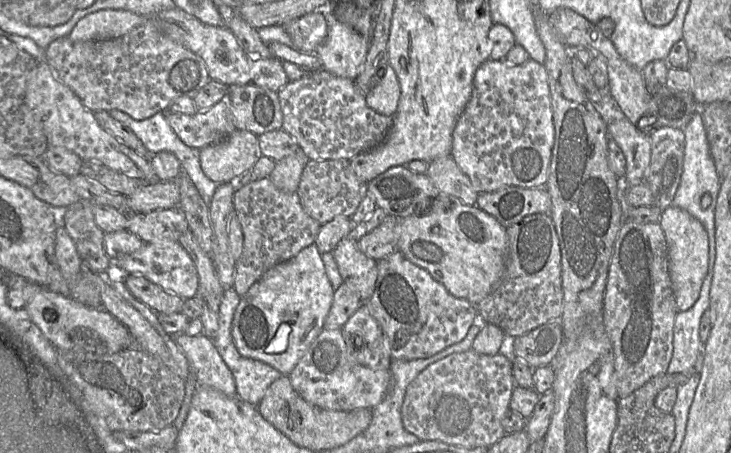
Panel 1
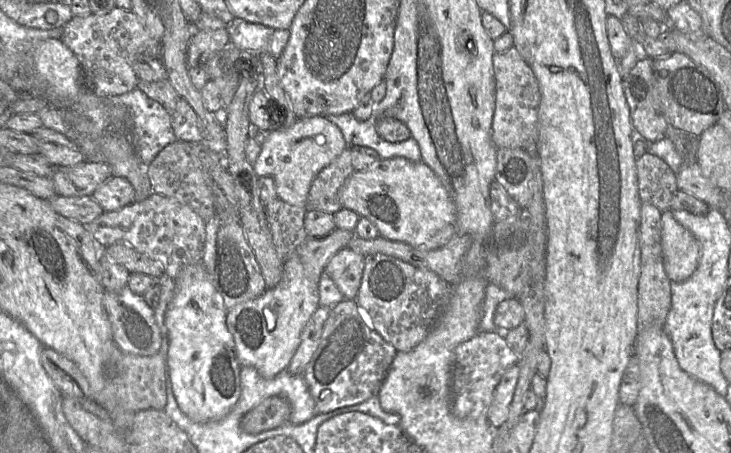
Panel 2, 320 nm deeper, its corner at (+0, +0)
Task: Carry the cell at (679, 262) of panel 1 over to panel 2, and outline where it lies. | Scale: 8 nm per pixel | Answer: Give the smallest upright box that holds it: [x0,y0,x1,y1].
[661,210,700,282]

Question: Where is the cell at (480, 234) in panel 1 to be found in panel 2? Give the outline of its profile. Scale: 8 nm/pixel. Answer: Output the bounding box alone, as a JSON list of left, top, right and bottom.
[339,157,457,250]

